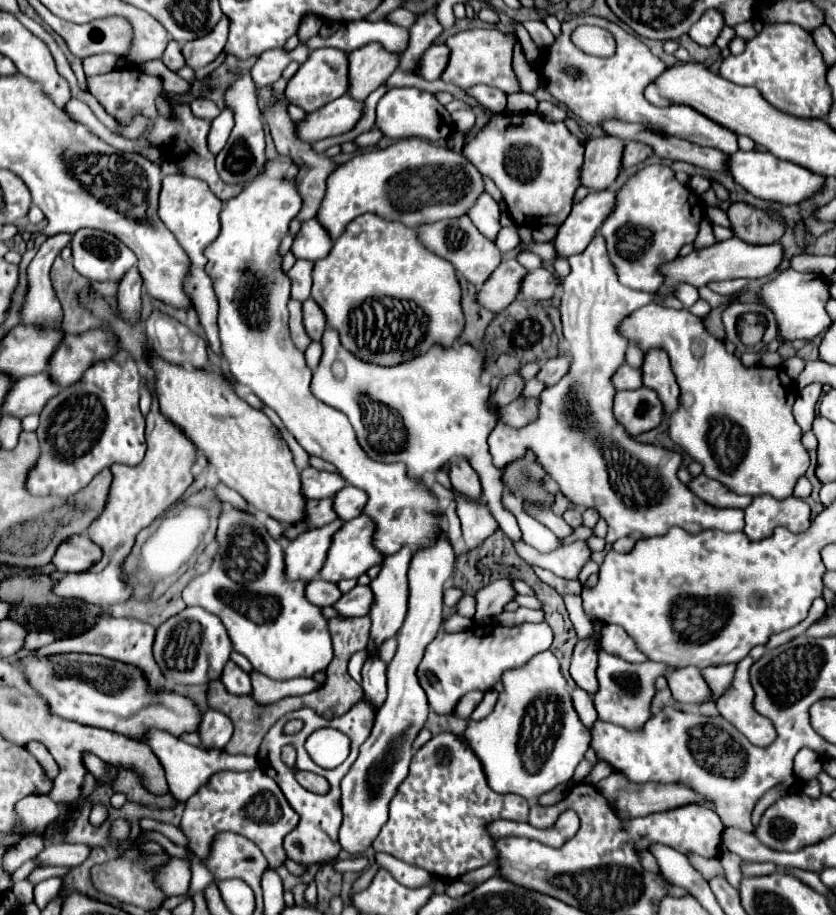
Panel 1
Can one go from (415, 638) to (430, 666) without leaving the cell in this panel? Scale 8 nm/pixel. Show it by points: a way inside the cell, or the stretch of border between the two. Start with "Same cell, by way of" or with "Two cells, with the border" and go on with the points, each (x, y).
Two cells, with the border (430, 710), (426, 693), (418, 682), (417, 669), (422, 661), (426, 646), (434, 640), (441, 629)

